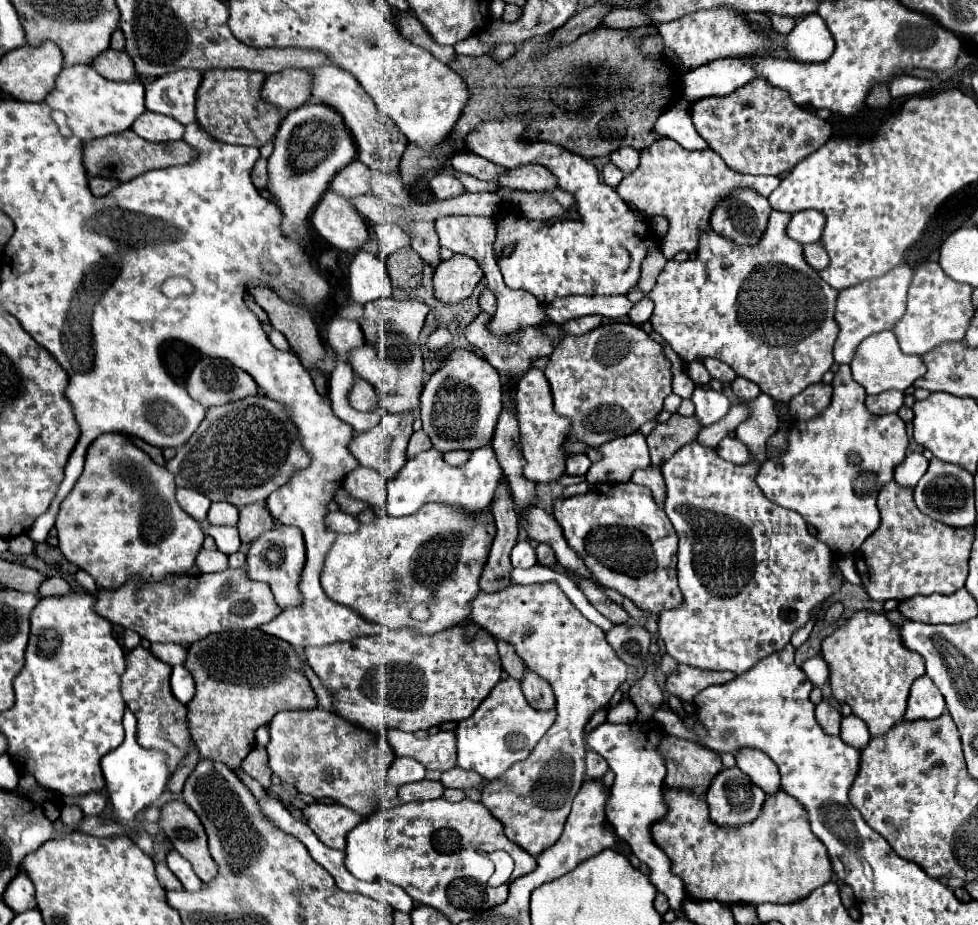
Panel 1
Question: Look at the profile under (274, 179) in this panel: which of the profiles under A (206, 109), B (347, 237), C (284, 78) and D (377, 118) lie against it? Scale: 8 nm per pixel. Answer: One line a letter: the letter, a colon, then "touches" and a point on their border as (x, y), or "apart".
A: touches (279, 126)
B: touches (315, 205)
C: touches (297, 107)
D: touches (342, 121)

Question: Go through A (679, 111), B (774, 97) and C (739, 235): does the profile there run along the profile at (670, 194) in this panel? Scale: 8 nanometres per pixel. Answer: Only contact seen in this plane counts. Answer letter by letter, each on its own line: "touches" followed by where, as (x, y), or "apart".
A: touches (683, 146)
B: touches (736, 170)
C: touches (731, 194)

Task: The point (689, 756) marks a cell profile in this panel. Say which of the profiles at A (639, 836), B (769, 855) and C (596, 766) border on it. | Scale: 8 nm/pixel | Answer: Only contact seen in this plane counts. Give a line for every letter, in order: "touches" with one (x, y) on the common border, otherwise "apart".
A: touches (663, 759)
B: touches (685, 788)
C: apart

